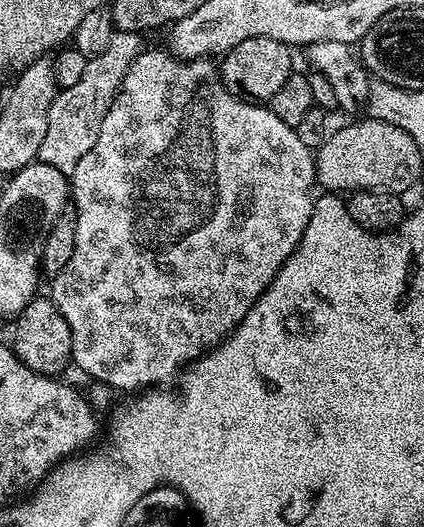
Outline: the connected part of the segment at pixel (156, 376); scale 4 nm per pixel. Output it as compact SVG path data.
M151 48L148 52L147 49L140 51L138 58L133 62L133 66L129 66L129 70L119 87L119 93L113 98L109 110L101 122L101 130L97 134L97 142L93 142L93 150L89 150L89 154L85 154L85 158L81 158L81 162L77 162L75 169L69 173L69 200L75 209L75 217L77 218L77 242L73 246L73 258L69 258L65 270L61 270L50 281L51 292L49 291L49 298L57 306L57 310L61 310L65 322L69 322L71 359L74 367L79 367L85 375L92 376L93 379L100 380L101 383L108 384L111 388L124 388L127 394L135 394L140 390L151 390L156 386L170 385L167 383L171 379L174 381L191 361L198 360L203 353L209 352L213 348L218 348L230 336L235 327L243 321L245 314L249 314L251 307L257 303L260 294L273 282L273 278L281 270L284 262L295 253L296 246L301 242L301 234L305 234L305 226L311 223L313 207L311 187L314 189L316 184L315 158L312 149L306 148L295 133L295 129L285 126L285 122L281 122L281 118L277 118L277 114L273 114L270 107L250 100L238 100L233 94L229 94L223 86L223 79L219 76L219 70L214 59L180 60L178 56L171 55L170 51L163 49L162 52L159 48Z

